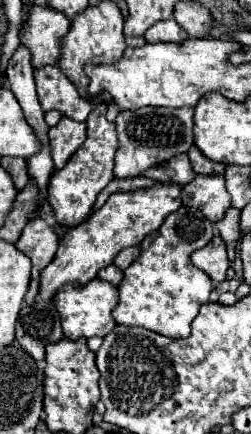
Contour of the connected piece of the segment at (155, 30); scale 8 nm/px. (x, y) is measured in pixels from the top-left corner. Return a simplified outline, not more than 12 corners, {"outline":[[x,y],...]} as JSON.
{"outline":[[173,18],[161,20],[145,40],[155,42],[183,42],[185,30]]}

